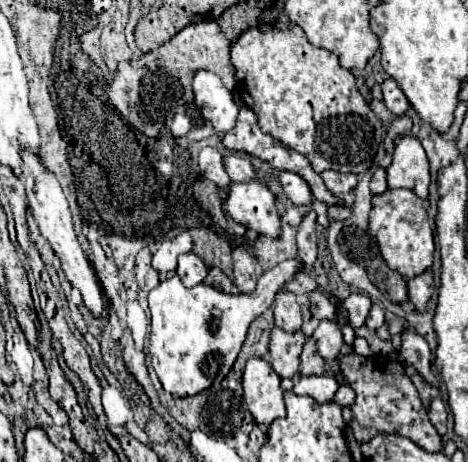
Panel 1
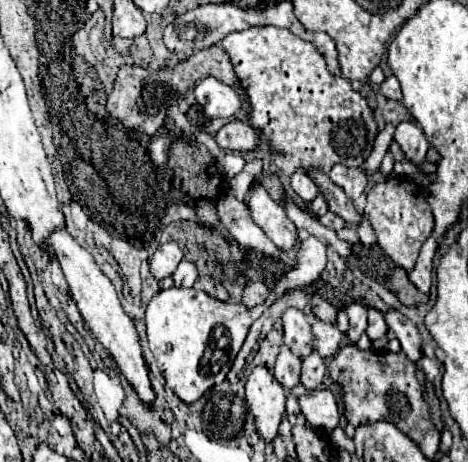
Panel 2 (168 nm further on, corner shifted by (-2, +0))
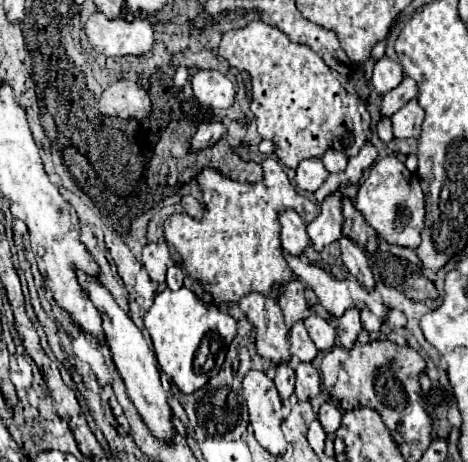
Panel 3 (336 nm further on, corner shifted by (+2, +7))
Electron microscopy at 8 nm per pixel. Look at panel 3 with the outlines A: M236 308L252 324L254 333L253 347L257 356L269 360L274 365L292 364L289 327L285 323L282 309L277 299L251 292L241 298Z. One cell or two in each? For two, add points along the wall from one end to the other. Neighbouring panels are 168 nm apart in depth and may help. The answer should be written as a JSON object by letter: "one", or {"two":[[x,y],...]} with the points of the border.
{"A":"one"}

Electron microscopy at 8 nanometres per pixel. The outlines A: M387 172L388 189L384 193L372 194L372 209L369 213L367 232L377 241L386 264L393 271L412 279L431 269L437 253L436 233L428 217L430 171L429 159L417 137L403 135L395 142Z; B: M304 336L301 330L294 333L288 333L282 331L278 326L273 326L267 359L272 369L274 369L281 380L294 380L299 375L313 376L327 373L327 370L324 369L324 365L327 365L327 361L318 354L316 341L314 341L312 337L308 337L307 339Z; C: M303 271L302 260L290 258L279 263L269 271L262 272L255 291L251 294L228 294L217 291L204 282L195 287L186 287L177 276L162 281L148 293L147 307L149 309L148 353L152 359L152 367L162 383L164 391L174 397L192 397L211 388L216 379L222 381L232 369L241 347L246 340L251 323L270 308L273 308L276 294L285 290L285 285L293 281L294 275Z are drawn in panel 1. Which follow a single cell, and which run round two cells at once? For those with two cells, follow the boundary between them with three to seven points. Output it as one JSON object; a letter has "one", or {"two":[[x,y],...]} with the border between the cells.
{"A":{"two":[[388,188],[406,187],[419,197],[426,199]]},"B":{"two":[[306,338],[299,357],[299,374]]},"C":"one"}

